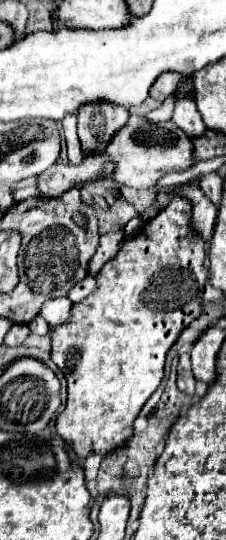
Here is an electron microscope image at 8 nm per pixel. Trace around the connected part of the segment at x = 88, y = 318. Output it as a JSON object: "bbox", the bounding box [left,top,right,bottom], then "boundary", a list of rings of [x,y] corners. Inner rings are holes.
{"bbox":[50,199,208,461],"boundary":[[[172,199],[164,211],[148,219],[138,233],[124,241],[118,255],[104,263],[96,279],[96,291],[72,305],[70,319],[58,327],[50,327],[50,359],[68,381],[68,403],[56,419],[56,431],[70,443],[76,461],[86,459],[90,451],[108,455],[132,437],[134,419],[164,377],[168,349],[182,329],[202,315],[200,295],[208,279],[206,241],[192,229],[190,203],[186,199]]]}

